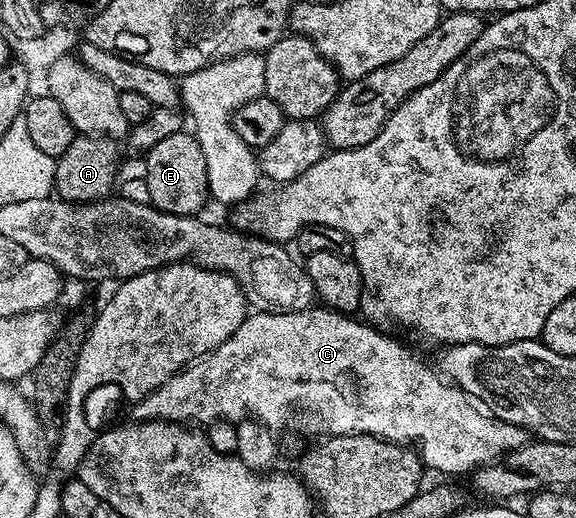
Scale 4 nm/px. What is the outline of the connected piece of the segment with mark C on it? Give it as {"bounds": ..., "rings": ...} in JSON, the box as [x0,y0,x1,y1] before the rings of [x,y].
{"bounds":[132,306,527,476],"rings":[[[314,306],[298,312],[250,311],[239,326],[239,330],[235,330],[235,334],[231,334],[231,338],[227,338],[227,342],[223,342],[223,346],[211,350],[206,356],[200,356],[198,360],[194,360],[186,368],[181,369],[171,378],[167,378],[167,382],[163,382],[163,386],[156,388],[151,395],[144,396],[141,400],[136,401],[132,405],[133,412],[137,415],[134,417],[141,422],[160,420],[170,424],[184,424],[186,426],[208,426],[216,422],[216,420],[228,420],[230,422],[250,420],[261,423],[269,428],[272,433],[277,434],[280,433],[280,428],[287,427],[297,415],[303,413],[313,420],[315,427],[322,428],[325,434],[329,436],[367,434],[392,444],[412,446],[417,455],[420,456],[422,465],[426,469],[434,468],[435,471],[446,472],[449,476],[457,476],[460,472],[472,473],[474,470],[483,467],[484,464],[491,464],[494,460],[513,452],[516,448],[522,448],[527,443],[525,429],[497,419],[496,416],[486,411],[484,407],[474,403],[468,394],[457,387],[456,384],[442,378],[434,369],[433,373],[415,353],[404,348],[399,341],[392,340],[391,337],[384,336],[381,332],[376,332],[373,329],[376,327],[373,327],[370,323],[362,322],[360,319],[357,319],[358,321],[353,319],[357,318],[344,312],[334,312],[332,308],[324,306]]]}

